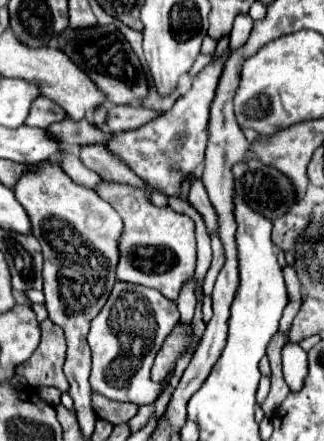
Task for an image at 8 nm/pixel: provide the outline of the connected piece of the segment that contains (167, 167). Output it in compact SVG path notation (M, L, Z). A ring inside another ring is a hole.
M229 48L221 56L213 56L211 62L193 78L191 90L185 96L181 96L165 116L153 118L151 122L147 122L137 130L115 134L107 142L111 152L119 154L119 158L123 158L135 170L137 176L147 180L151 188L155 188L165 196L181 194L179 186L183 178L203 164L205 146L207 146L209 106L213 102L227 56L229 56Z

